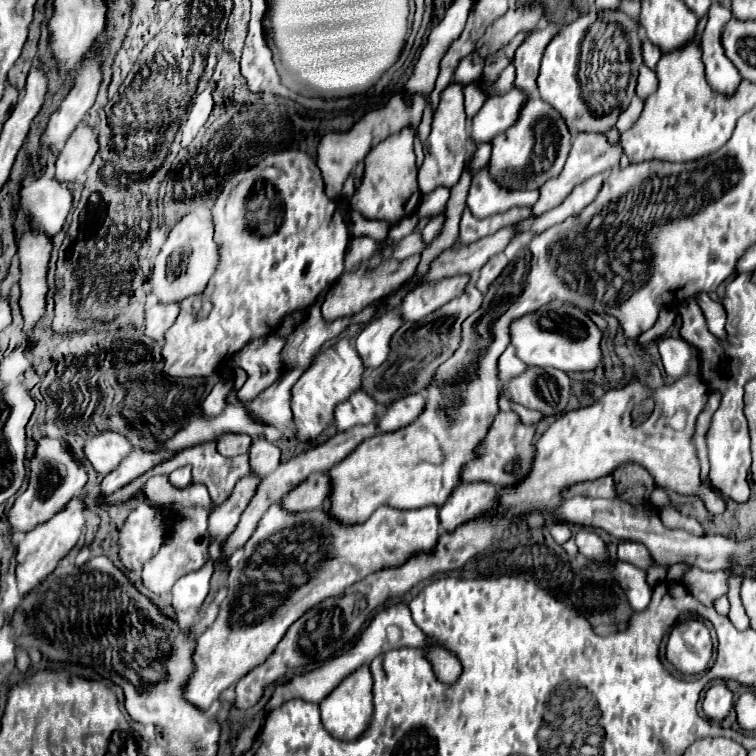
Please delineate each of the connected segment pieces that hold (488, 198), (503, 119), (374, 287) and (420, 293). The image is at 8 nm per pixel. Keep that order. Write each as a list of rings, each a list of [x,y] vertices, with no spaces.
[[[486,164],[484,168],[480,168],[474,174],[474,180],[472,180],[472,186],[470,186],[470,192],[468,192],[468,208],[476,218],[488,218],[492,214],[506,212],[512,206],[534,206],[538,198],[540,198],[540,190],[536,190],[536,192],[512,192],[508,188],[500,188],[492,180],[492,174],[488,172],[488,164]]]
[[[512,86],[512,90],[506,94],[488,98],[472,120],[472,138],[476,142],[490,142],[492,136],[508,130],[516,122],[516,116],[520,116],[520,108],[528,98],[530,96],[516,86]]]
[[[410,256],[408,260],[386,260],[382,262],[378,268],[374,270],[364,270],[364,268],[356,268],[354,272],[344,272],[340,276],[340,280],[334,282],[334,286],[328,290],[324,304],[322,304],[322,314],[326,320],[334,320],[338,316],[350,316],[354,312],[360,312],[360,308],[384,298],[388,292],[394,292],[396,288],[400,288],[400,284],[404,284],[404,280],[408,280],[416,266],[420,262],[420,256]]]
[[[460,274],[460,276],[450,276],[444,280],[420,284],[408,296],[404,298],[404,304],[400,306],[400,314],[404,320],[420,320],[428,316],[430,312],[438,310],[446,302],[454,300],[456,296],[462,296],[470,284],[472,276],[470,274]]]

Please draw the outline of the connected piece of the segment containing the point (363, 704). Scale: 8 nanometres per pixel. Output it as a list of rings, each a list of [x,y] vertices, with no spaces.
[[[358,668],[350,676],[346,676],[322,702],[320,702],[324,728],[336,736],[338,740],[358,740],[368,728],[368,720],[372,720],[372,674],[370,668]]]

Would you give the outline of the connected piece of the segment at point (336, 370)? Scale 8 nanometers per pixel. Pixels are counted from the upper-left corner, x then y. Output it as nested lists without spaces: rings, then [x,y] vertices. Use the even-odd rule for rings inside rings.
[[[338,340],[332,348],[326,348],[316,356],[312,366],[292,388],[292,412],[294,420],[300,420],[296,422],[300,440],[314,440],[326,426],[332,424],[334,408],[360,388],[364,372],[364,362],[350,340]]]

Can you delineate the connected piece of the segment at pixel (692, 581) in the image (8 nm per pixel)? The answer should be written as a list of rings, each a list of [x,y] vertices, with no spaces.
[[[688,568],[682,576],[688,592],[700,600],[704,606],[712,606],[712,602],[726,594],[726,574],[724,571],[707,572],[700,568]]]

